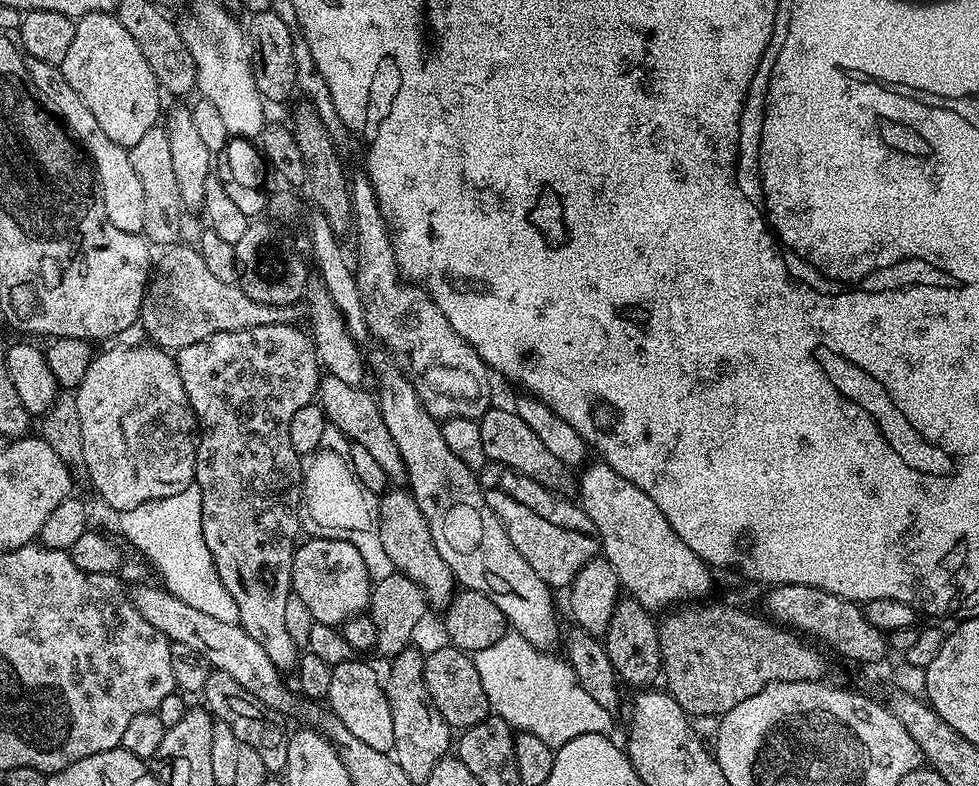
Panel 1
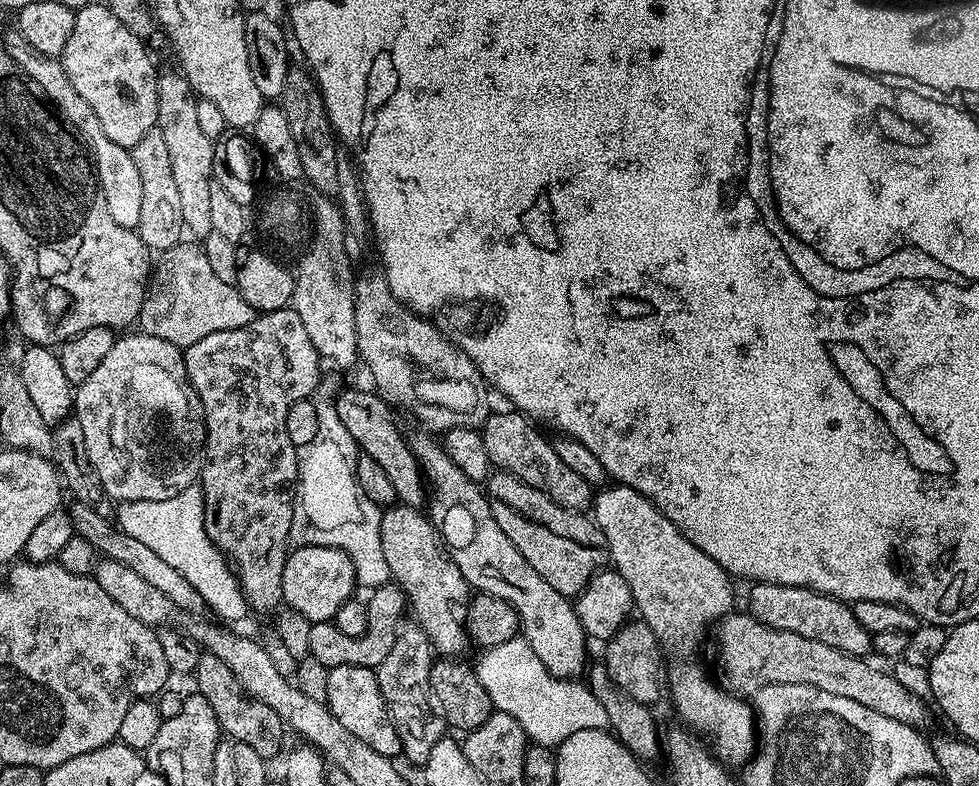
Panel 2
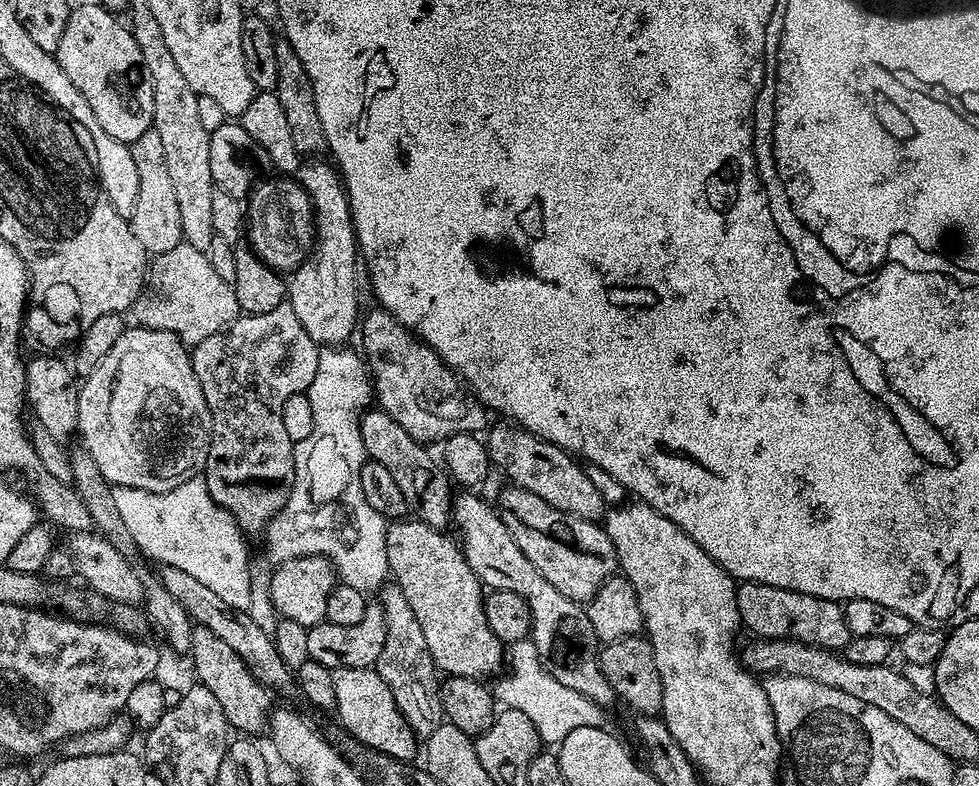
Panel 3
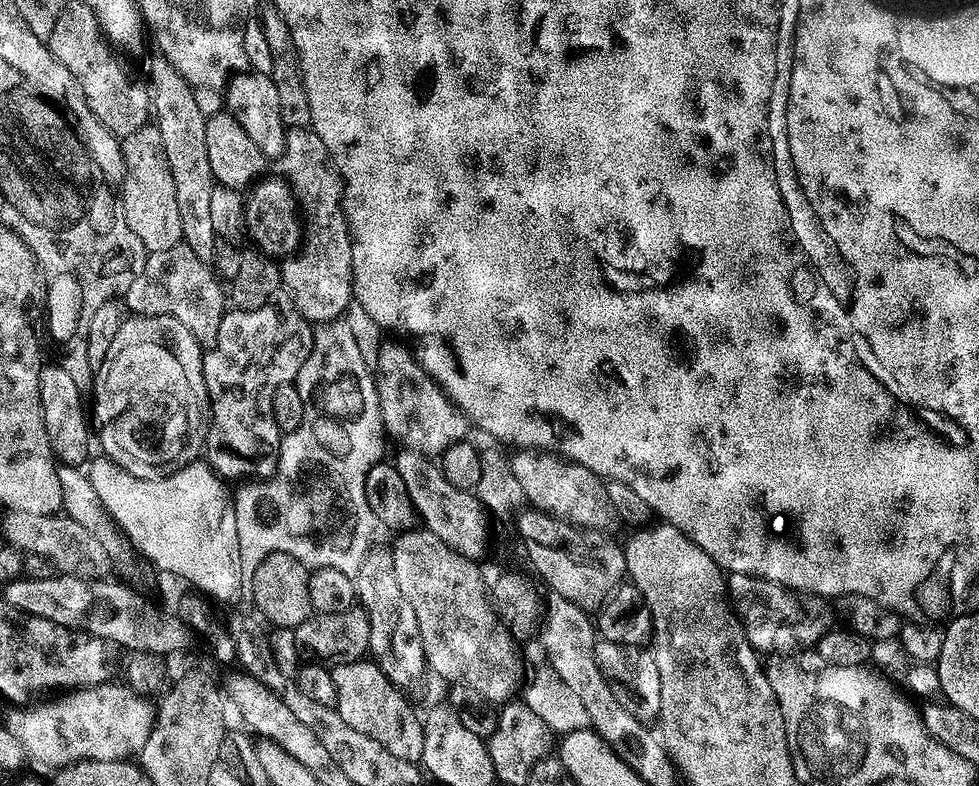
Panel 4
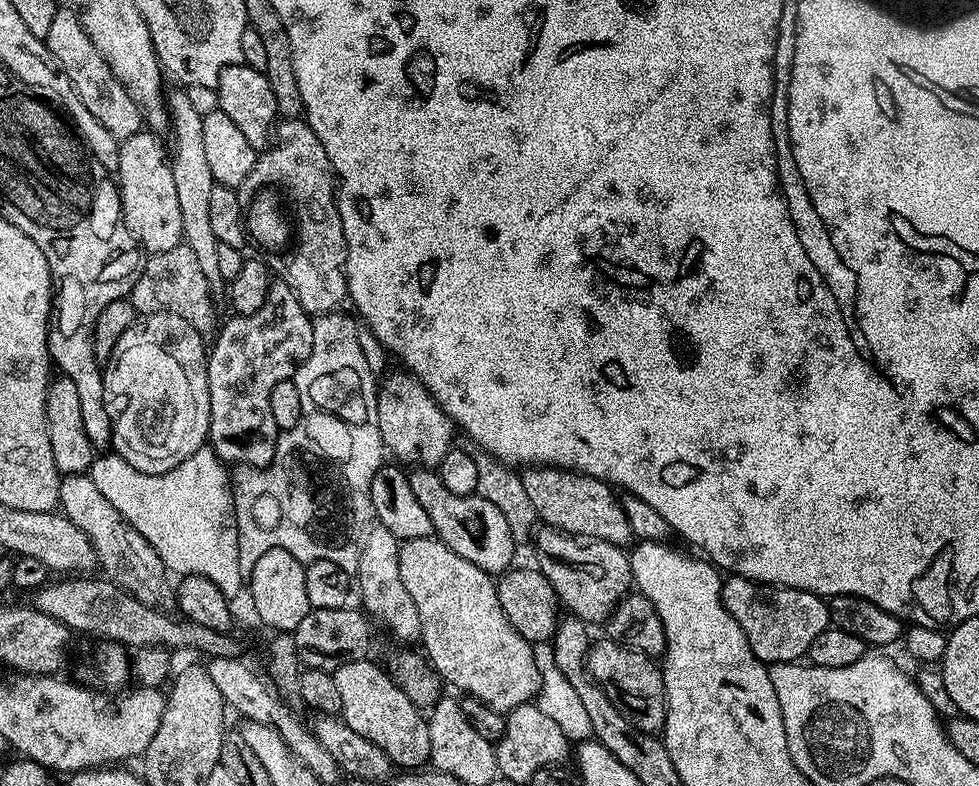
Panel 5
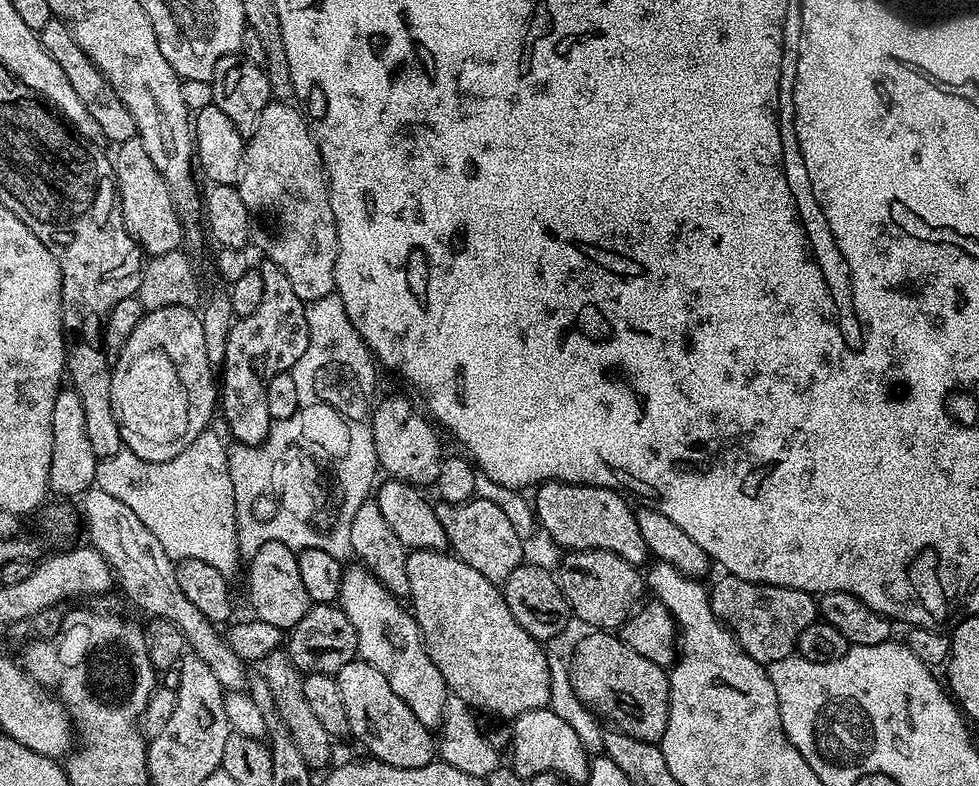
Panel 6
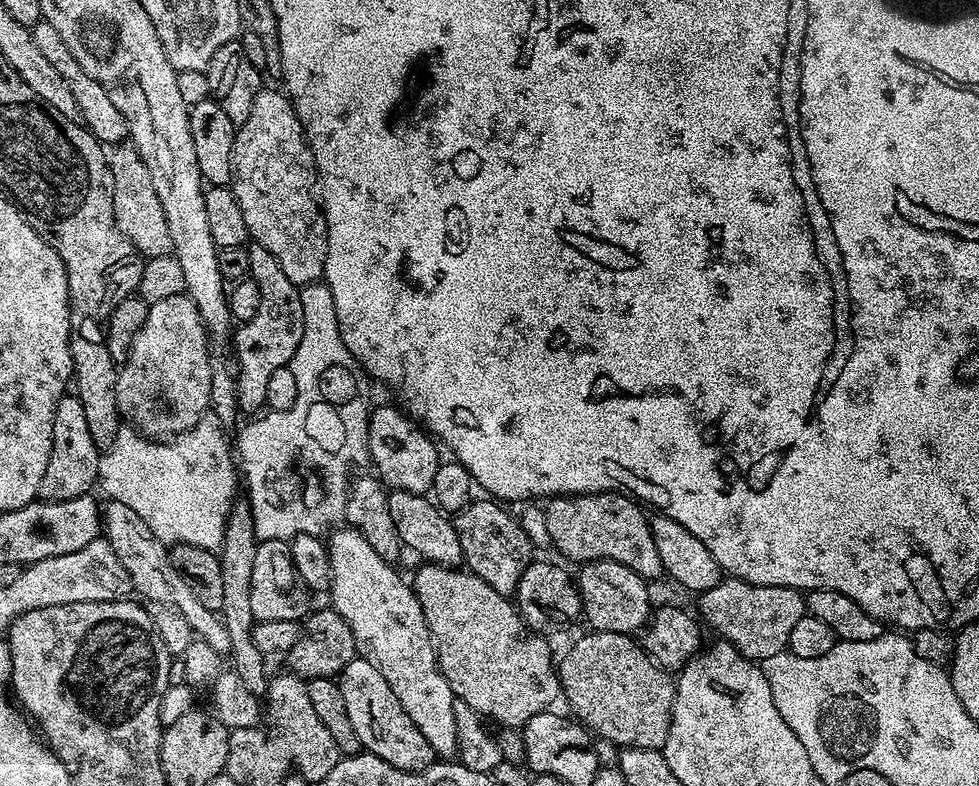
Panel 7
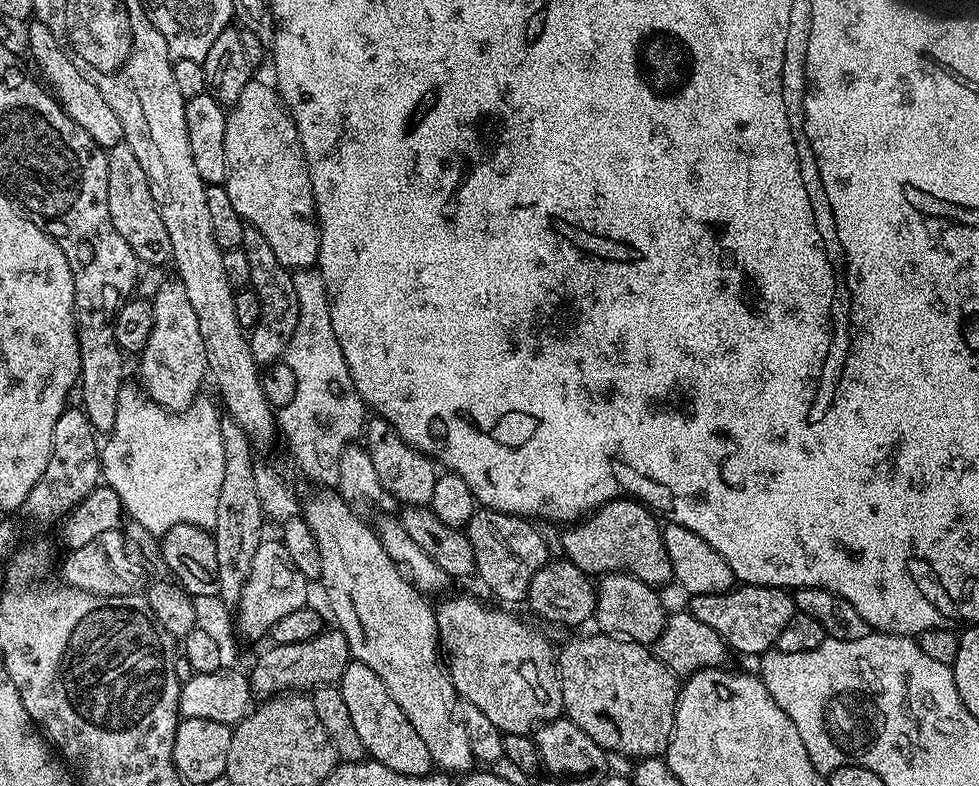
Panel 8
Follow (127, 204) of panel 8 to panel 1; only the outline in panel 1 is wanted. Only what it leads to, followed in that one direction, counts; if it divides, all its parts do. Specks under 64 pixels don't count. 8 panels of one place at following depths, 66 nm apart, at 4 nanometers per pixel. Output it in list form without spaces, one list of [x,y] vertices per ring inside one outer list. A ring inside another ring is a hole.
[[[157,126],[146,130],[146,135],[139,142],[134,142],[134,146],[128,149],[130,166],[134,166],[134,174],[138,174],[138,179],[142,181],[142,211],[144,230],[143,235],[147,237],[153,245],[171,246],[181,239],[180,223],[184,220],[186,209],[183,204],[182,195],[179,193],[179,182],[173,169],[173,155],[170,154],[170,138],[164,126]]]

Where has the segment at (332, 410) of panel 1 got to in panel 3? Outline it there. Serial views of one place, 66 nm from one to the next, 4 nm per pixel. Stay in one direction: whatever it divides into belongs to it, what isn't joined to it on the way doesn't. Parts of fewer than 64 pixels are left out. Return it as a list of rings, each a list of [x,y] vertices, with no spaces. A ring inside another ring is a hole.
[[[378,406],[361,415],[360,433],[367,459],[386,466],[386,471],[394,478],[402,494],[406,494],[406,502],[415,519],[431,528],[447,529],[454,516],[454,491],[450,477],[438,463],[437,457],[435,460],[421,441],[410,438],[410,434],[406,434],[406,430],[402,430],[402,426],[398,426],[398,422],[394,422],[394,418]]]

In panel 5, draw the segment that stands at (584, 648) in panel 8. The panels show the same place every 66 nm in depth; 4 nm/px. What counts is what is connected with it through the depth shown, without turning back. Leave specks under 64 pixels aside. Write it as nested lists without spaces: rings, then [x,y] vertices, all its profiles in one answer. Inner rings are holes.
[[[601,638],[589,647],[587,665],[596,683],[603,684],[605,692],[623,705],[636,727],[653,734],[663,729],[668,709],[664,704],[664,673],[653,657],[643,656],[632,648],[623,648],[610,639]]]

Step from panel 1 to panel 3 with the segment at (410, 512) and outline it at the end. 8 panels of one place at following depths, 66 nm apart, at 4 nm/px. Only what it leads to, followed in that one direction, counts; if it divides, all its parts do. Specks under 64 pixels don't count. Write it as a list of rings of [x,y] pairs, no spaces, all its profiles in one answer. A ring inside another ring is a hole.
[[[415,518],[389,523],[386,534],[388,571],[406,594],[414,618],[418,618],[418,626],[422,626],[422,634],[426,634],[426,646],[437,669],[448,676],[469,676],[483,681],[488,678],[484,676],[495,677],[505,667],[506,648],[486,622],[486,592],[466,562],[461,545],[444,535],[448,534]]]

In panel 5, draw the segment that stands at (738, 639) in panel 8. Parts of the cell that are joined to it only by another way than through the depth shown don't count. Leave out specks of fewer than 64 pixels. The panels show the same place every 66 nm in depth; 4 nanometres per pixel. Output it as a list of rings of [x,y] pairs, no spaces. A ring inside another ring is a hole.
[[[729,575],[720,585],[724,609],[732,615],[734,622],[742,626],[742,634],[746,634],[746,642],[750,642],[750,650],[765,665],[790,664],[807,657],[808,647],[818,634],[822,634],[830,626],[828,605],[825,597],[816,596],[806,590],[784,588],[781,584],[760,584],[757,580],[748,580],[745,576]]]

